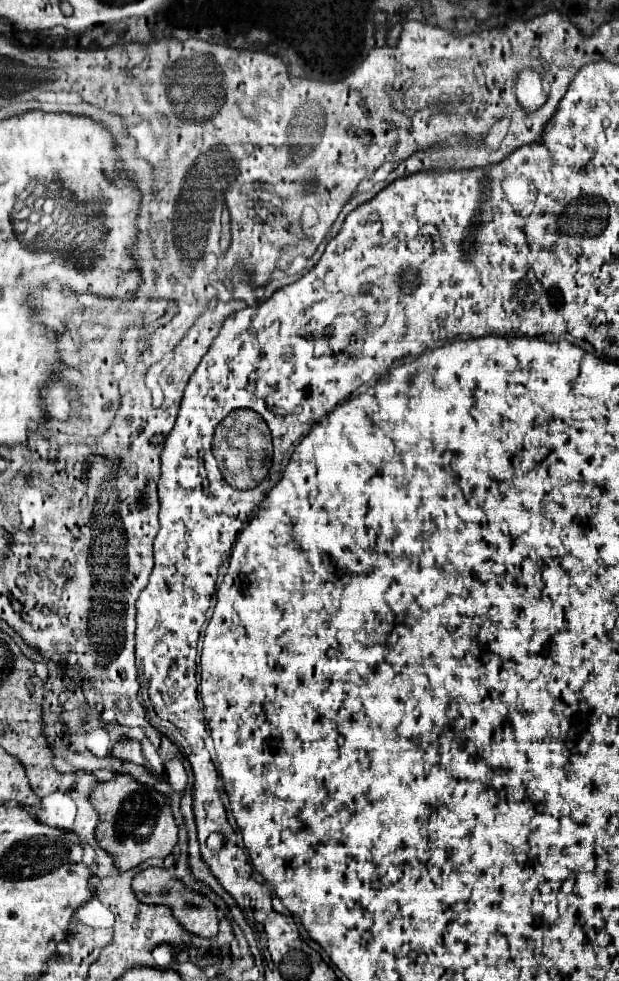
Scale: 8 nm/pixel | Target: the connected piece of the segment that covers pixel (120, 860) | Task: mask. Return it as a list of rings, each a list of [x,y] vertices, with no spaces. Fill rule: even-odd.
[[[116,775],[106,783],[98,783],[90,791],[90,803],[100,815],[98,827],[94,829],[98,845],[112,855],[118,871],[128,871],[150,857],[168,857],[178,843],[178,827],[174,825],[168,799],[140,785],[130,775]]]

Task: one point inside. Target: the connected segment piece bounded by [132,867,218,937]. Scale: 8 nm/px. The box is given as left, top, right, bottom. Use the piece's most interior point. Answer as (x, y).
(155, 886)

